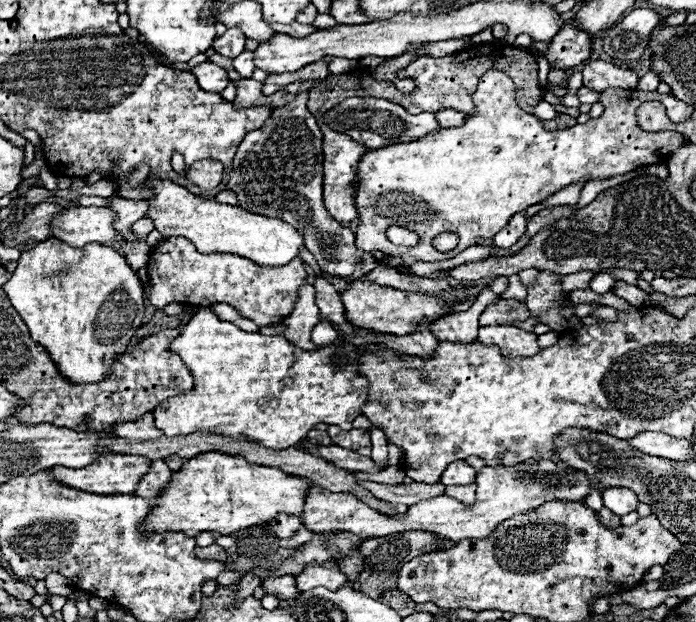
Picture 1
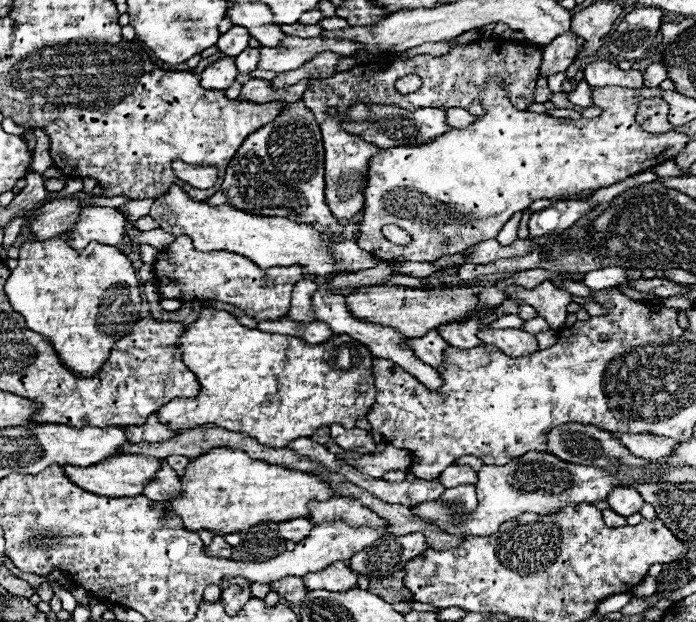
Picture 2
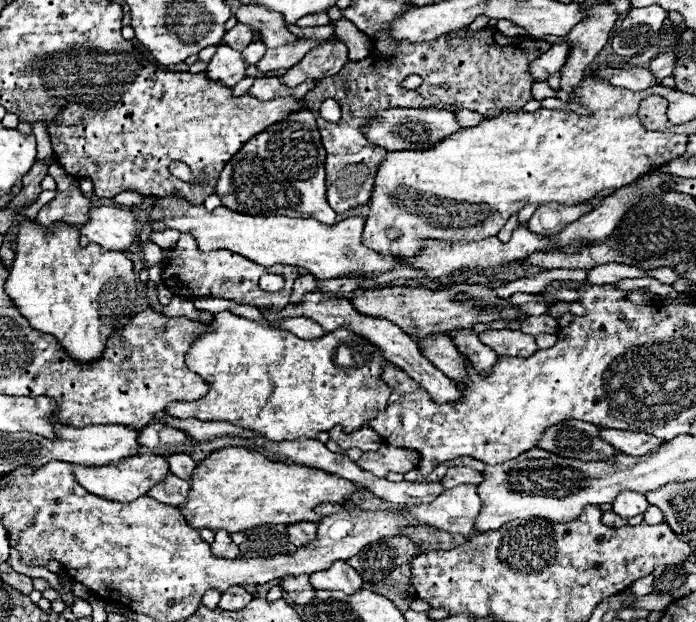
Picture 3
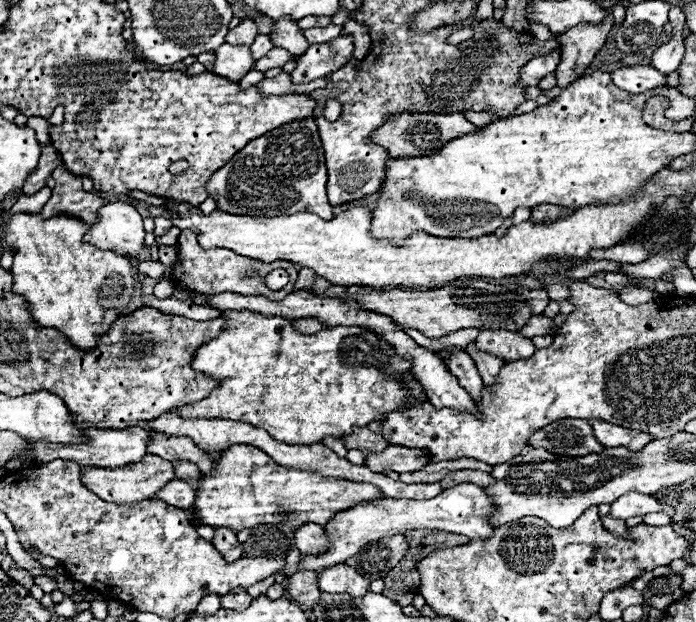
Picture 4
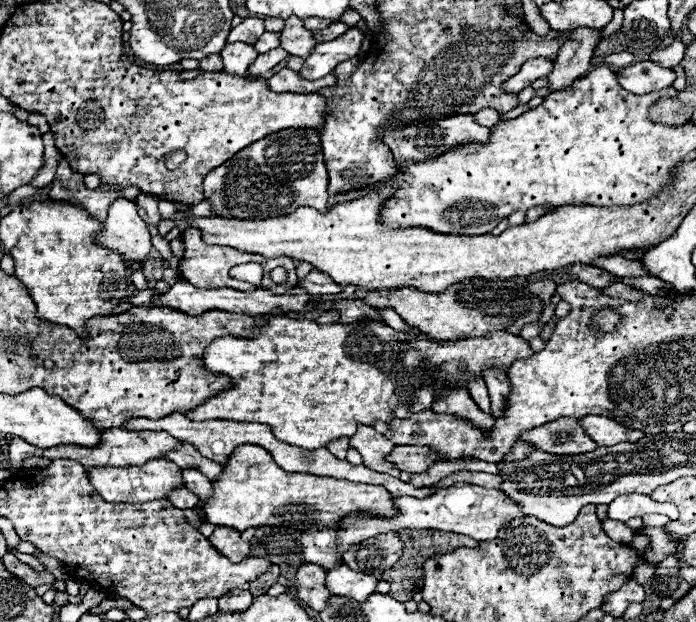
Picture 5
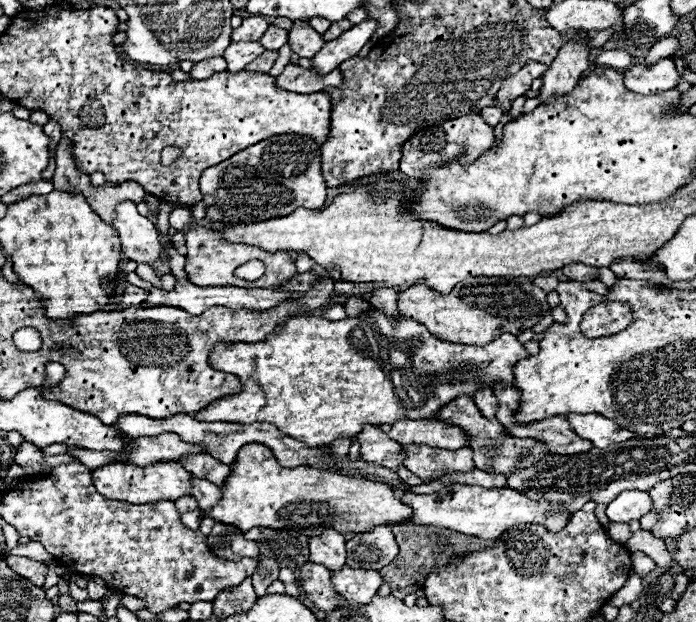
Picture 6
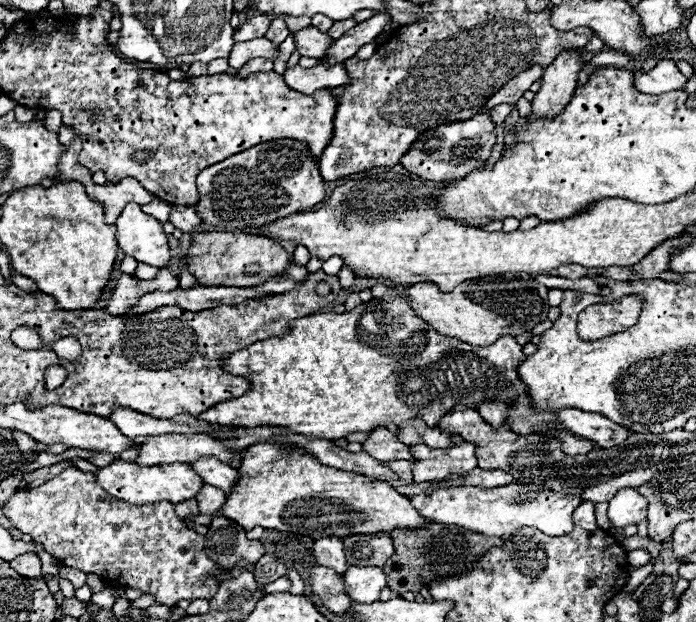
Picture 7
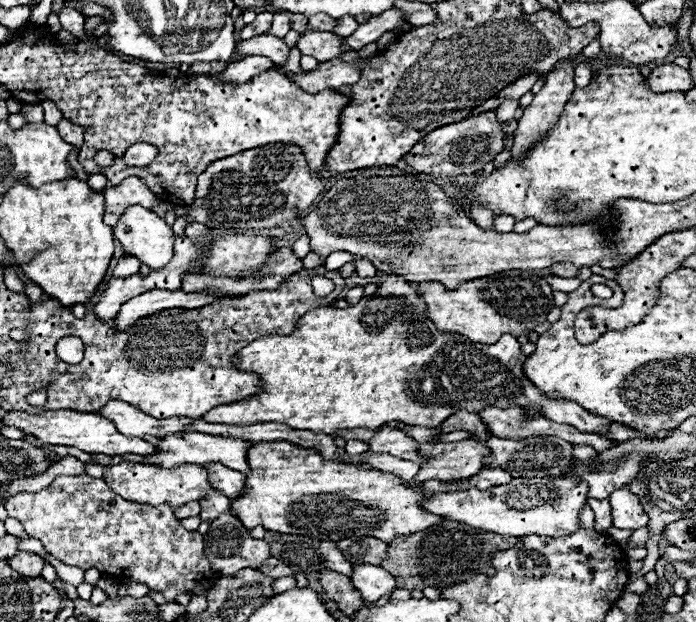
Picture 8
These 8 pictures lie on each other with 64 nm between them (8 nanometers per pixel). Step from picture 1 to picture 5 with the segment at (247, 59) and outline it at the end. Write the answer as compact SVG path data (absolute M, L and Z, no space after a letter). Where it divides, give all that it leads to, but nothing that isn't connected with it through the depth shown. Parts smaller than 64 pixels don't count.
M264 32L258 42L254 44L256 50L262 54L262 52L268 52L272 48L278 48L280 46L280 34L278 32Z

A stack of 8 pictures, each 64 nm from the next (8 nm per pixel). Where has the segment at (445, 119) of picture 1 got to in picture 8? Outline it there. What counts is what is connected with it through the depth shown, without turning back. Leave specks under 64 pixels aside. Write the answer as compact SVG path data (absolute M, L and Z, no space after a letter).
M504 100L498 108L496 108L496 118L500 122L508 122L514 118L514 112L518 110L518 100Z

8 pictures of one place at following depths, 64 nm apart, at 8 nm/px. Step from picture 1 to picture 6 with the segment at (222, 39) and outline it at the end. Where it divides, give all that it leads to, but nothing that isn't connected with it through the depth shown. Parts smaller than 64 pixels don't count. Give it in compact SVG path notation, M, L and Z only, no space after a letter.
M250 16L250 18L244 18L240 28L232 30L232 42L244 42L244 40L250 40L250 42L256 42L262 38L262 34L268 30L268 22L260 16Z

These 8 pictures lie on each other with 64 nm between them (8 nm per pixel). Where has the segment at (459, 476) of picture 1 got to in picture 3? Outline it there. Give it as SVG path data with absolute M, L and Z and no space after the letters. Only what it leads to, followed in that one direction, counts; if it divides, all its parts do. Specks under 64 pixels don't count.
M450 468L446 473L446 476L441 480L441 484L445 489L456 487L456 484L462 484L462 482L472 482L472 484L478 486L478 484L484 482L484 476L482 476L482 472L478 472L478 470Z

